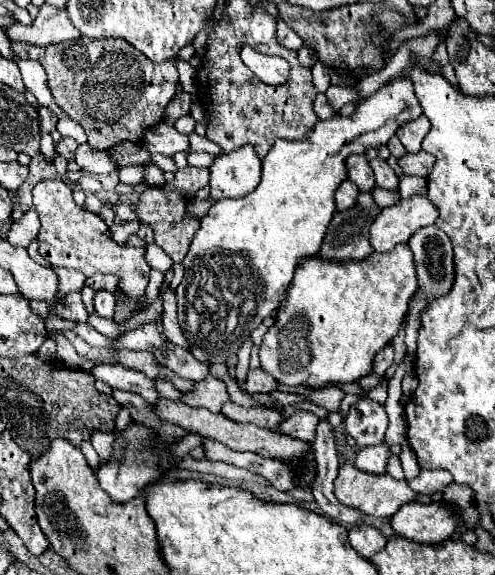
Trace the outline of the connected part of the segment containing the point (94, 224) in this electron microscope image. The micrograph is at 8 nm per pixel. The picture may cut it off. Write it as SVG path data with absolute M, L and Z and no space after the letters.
M43 180L33 188L33 206L39 212L41 230L39 230L39 254L57 268L79 270L85 276L103 272L119 278L117 288L135 300L143 302L147 282L149 282L149 264L145 260L145 250L117 244L109 232L109 226L93 212L79 208L73 200L73 190L61 180Z

